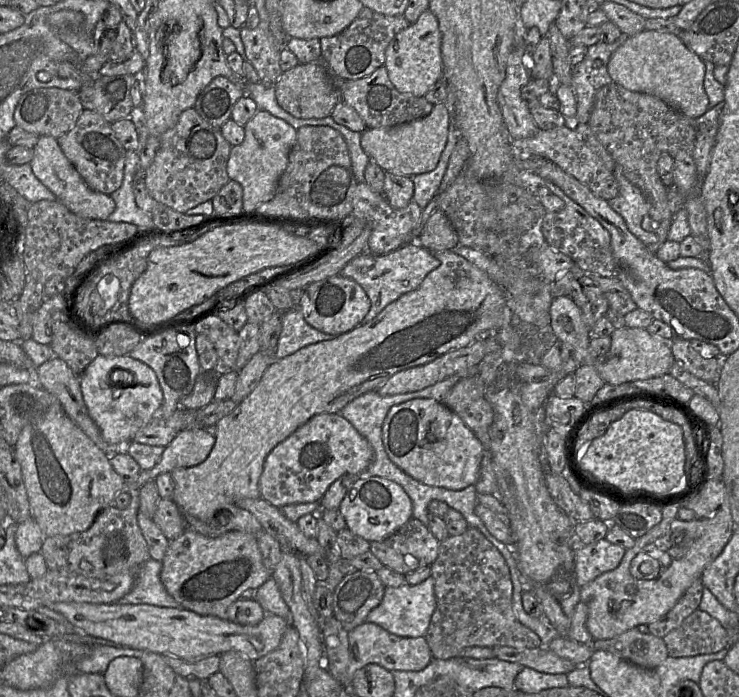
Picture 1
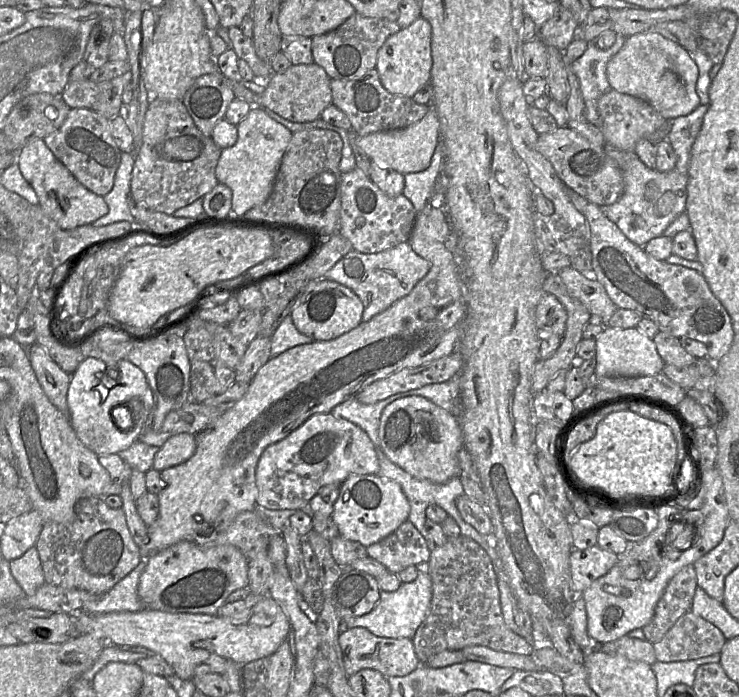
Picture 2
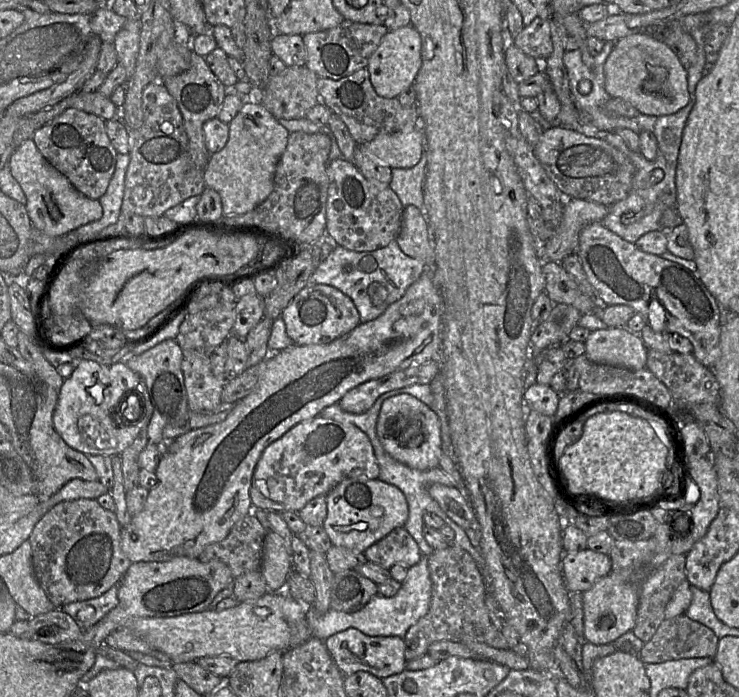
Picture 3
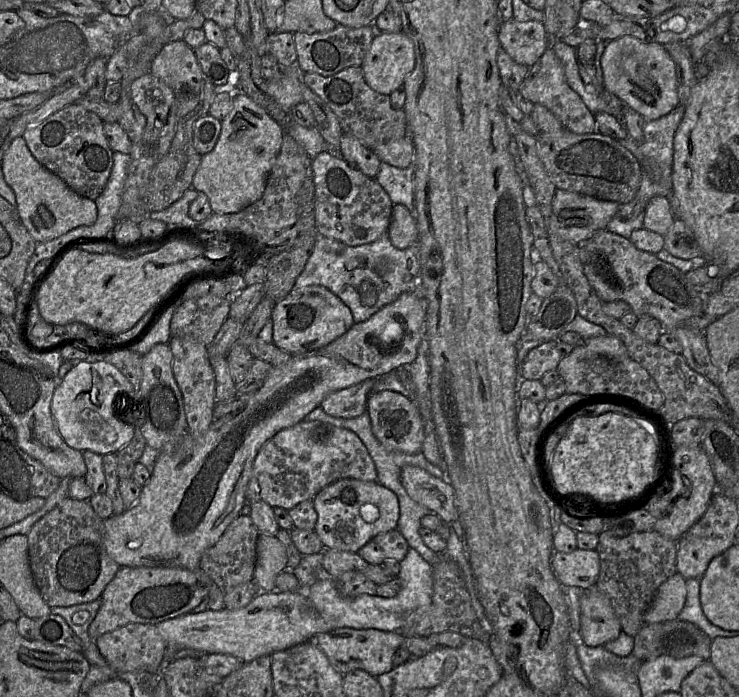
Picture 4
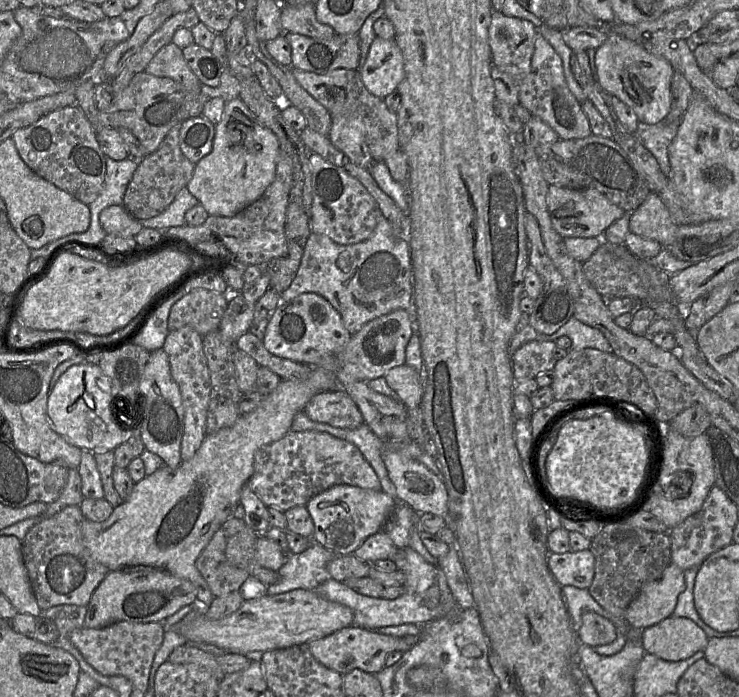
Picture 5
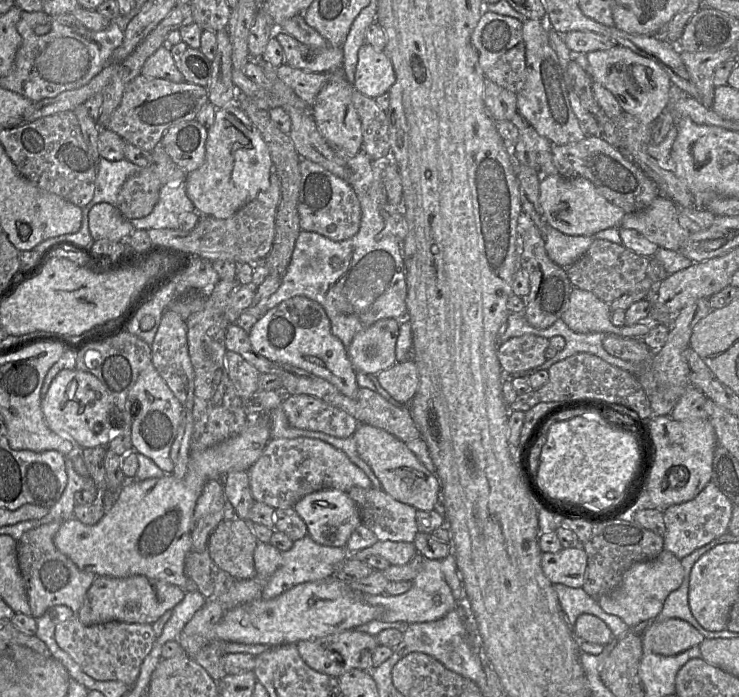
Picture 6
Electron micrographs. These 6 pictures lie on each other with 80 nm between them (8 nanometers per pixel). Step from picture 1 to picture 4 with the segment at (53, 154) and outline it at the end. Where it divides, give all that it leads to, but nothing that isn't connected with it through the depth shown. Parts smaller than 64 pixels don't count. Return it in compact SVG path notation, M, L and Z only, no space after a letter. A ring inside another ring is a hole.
M22 136L13 139L4 151L1 168L6 183L15 193L20 219L37 243L52 240L80 226L92 225L97 220L95 200L80 196L59 176L42 166Z

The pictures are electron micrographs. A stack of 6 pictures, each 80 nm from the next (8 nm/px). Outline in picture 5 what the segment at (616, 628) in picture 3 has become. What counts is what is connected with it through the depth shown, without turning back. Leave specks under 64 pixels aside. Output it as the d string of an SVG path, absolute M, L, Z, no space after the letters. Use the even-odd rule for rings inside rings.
M586 611L582 615L577 637L580 643L595 647L613 642L617 637L617 630L610 620L593 611Z

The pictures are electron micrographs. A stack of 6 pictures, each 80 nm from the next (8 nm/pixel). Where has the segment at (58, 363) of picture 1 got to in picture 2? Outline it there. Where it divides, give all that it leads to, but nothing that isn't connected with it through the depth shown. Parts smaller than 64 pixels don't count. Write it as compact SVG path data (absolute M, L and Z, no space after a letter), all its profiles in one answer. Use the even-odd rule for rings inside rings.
M35 343L26 349L30 364L45 394L69 419L67 393L71 375L63 371L47 351L38 344Z

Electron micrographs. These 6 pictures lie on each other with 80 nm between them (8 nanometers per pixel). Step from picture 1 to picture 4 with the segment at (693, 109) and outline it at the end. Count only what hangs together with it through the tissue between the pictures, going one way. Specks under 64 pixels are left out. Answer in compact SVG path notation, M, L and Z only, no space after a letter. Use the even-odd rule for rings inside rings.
M632 36L608 41L601 57L605 89L646 121L657 120L679 105L675 63L664 45Z

